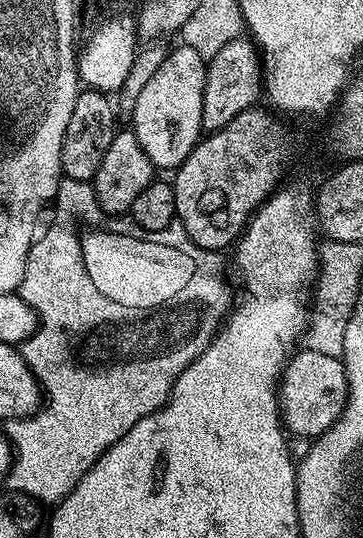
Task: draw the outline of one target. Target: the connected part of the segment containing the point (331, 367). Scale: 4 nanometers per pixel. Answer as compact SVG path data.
M306 349L296 350L287 360L277 394L283 426L292 436L300 435L311 441L324 435L341 417L347 405L347 374L342 359L325 357L325 353Z

